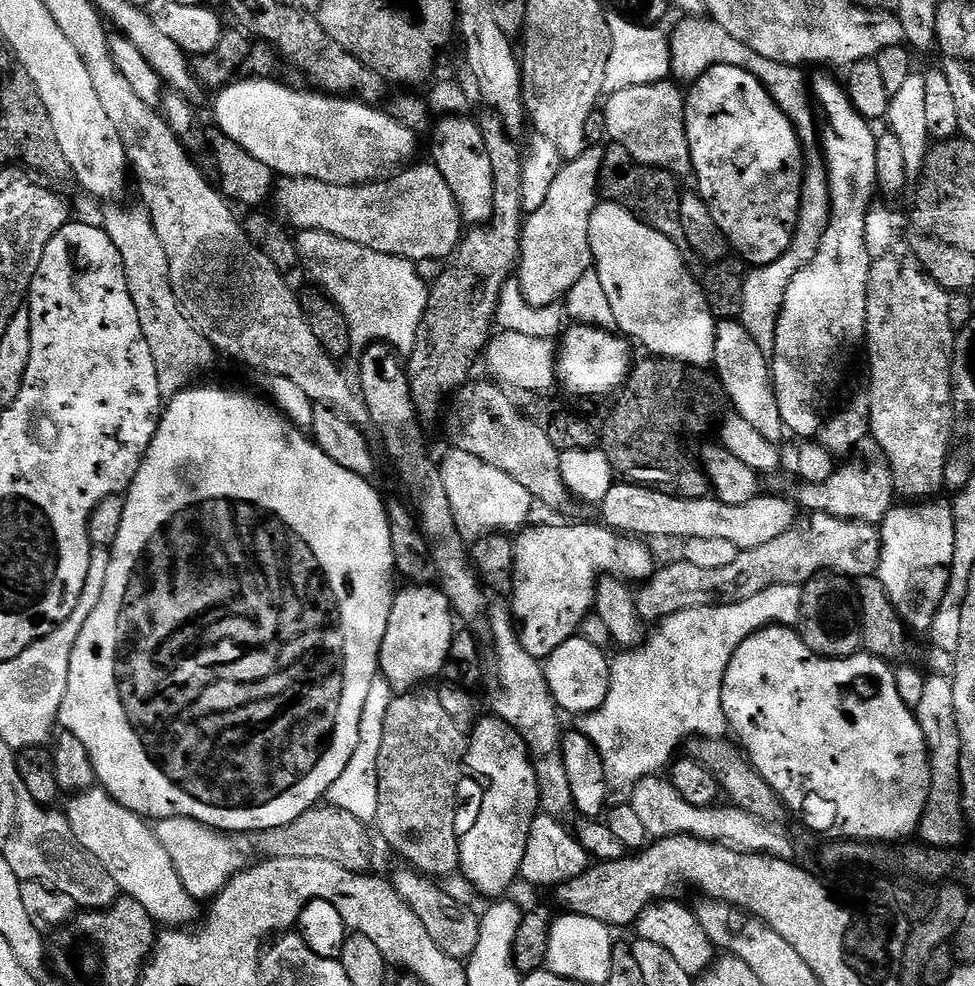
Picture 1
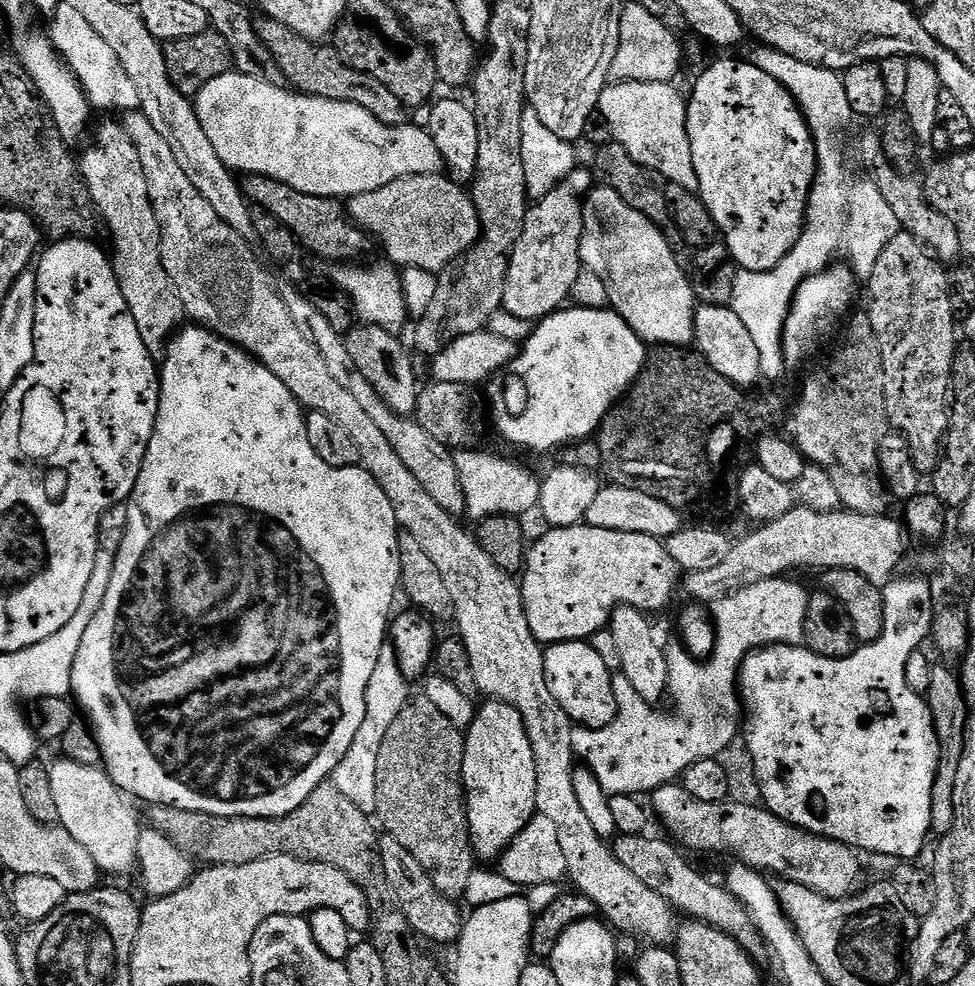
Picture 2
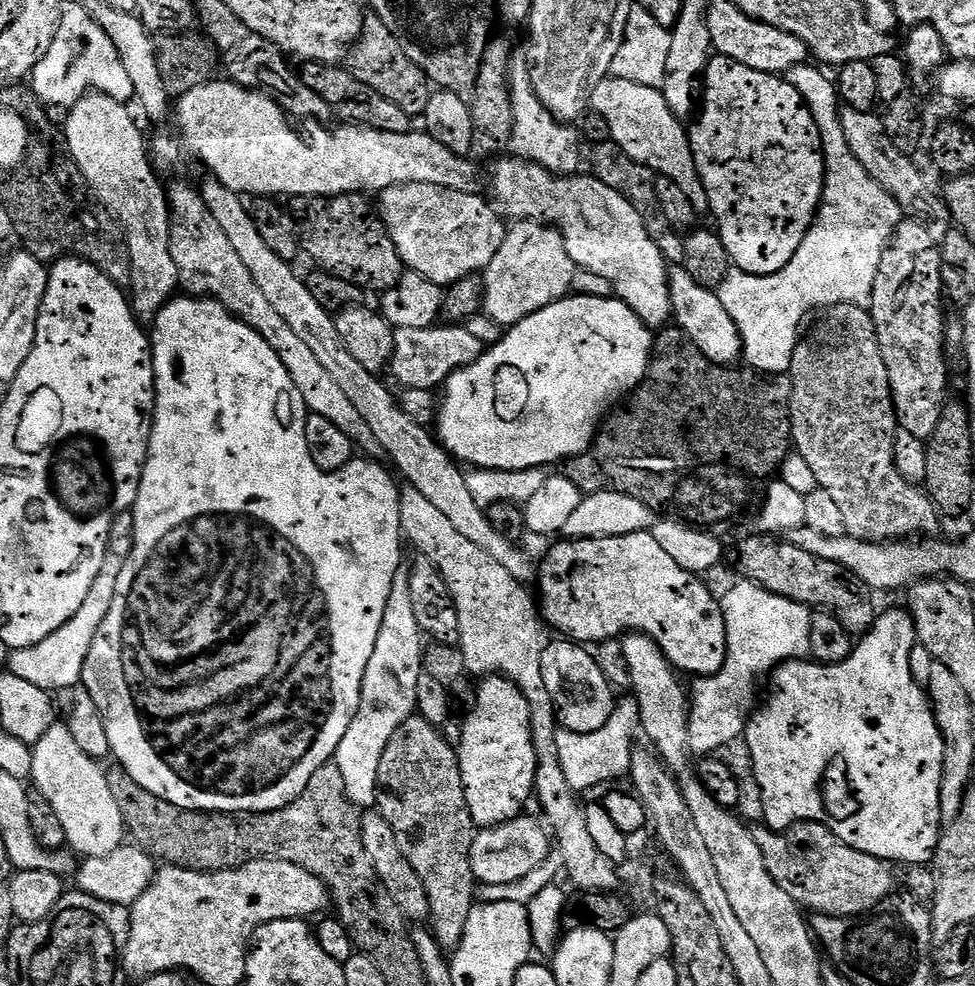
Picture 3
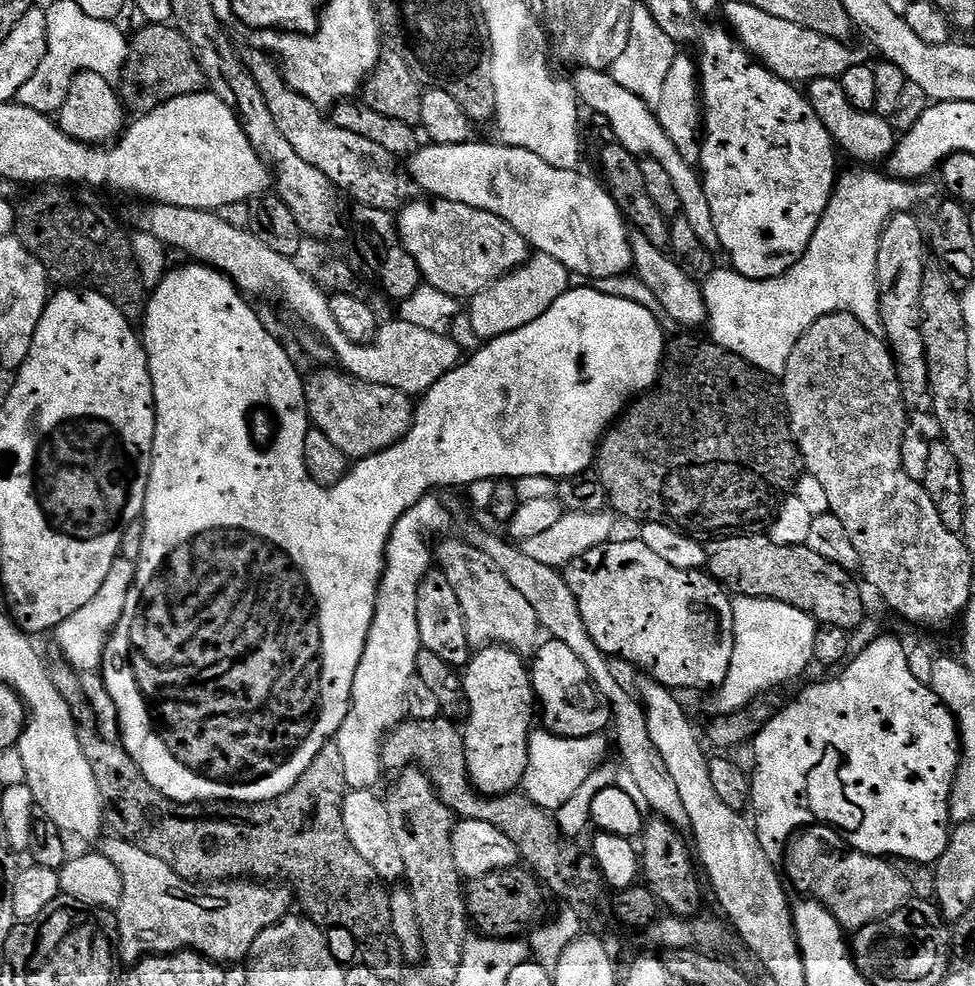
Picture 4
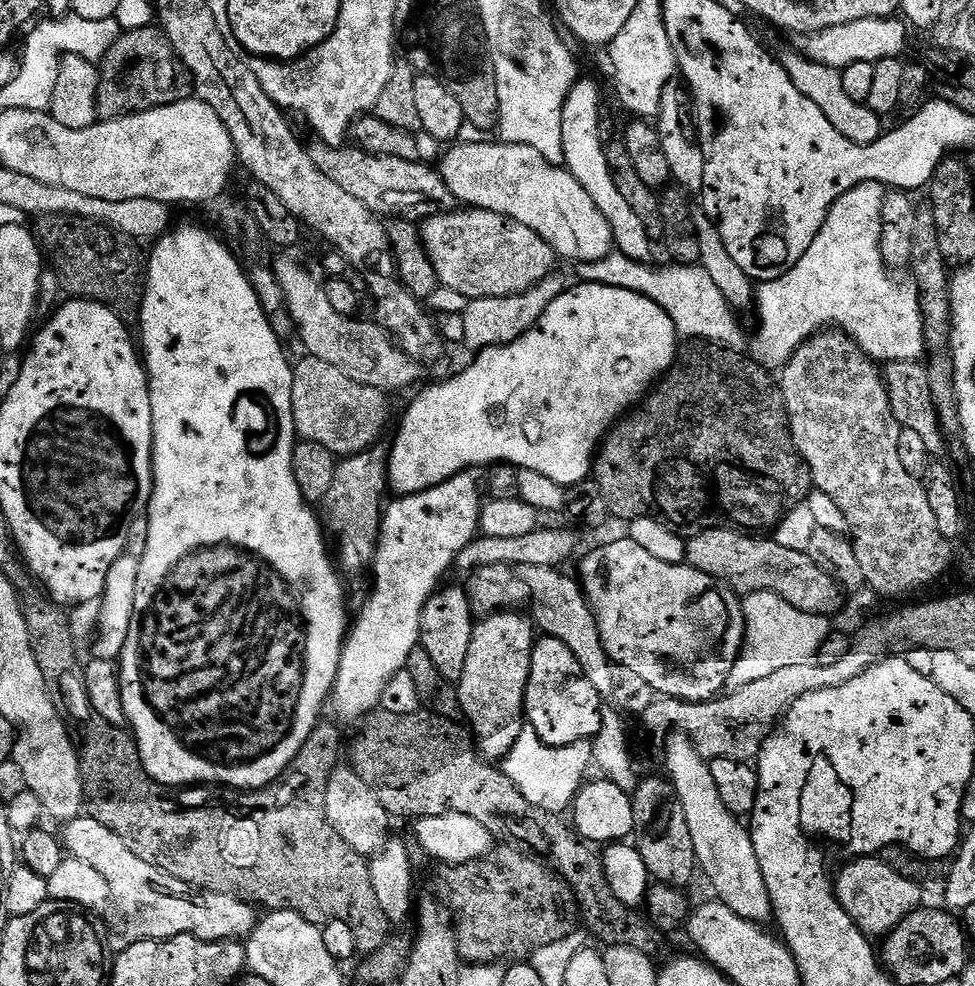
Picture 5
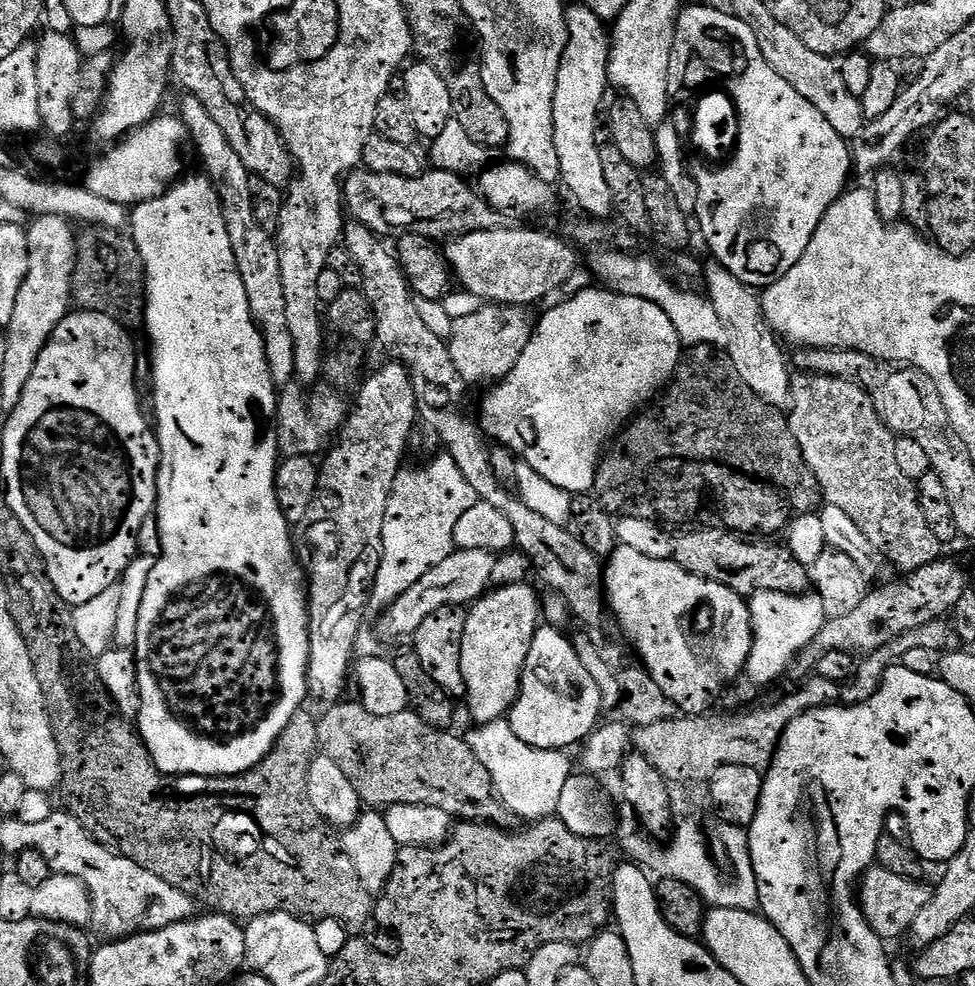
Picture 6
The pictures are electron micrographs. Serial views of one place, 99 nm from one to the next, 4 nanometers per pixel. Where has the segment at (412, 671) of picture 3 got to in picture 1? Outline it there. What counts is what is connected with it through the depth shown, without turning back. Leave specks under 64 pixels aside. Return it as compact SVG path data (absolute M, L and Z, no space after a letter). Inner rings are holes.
M377 678L368 681L366 706L358 730L358 746L354 746L354 755L346 762L338 782L330 786L326 800L331 807L346 810L354 814L361 822L371 825L378 814L378 753L382 751L382 734L386 730L386 716L394 699L394 693L387 680Z

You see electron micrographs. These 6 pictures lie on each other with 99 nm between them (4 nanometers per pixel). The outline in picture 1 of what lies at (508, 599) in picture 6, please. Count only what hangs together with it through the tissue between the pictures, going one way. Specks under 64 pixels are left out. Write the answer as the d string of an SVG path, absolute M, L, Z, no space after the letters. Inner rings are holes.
M495 714L489 717L471 729L464 754L467 771L481 776L488 785L476 821L460 837L460 872L481 897L504 898L509 895L508 887L520 880L526 844L540 808L540 791L528 747L518 730Z

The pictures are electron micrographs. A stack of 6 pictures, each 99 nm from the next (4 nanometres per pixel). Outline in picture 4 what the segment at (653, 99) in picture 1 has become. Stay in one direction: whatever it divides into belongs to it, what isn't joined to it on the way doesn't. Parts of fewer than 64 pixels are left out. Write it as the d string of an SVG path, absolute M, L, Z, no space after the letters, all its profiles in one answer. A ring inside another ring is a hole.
M598 68L575 69L576 76L571 77L572 86L576 89L577 101L585 109L602 114L614 126L616 135L615 143L630 150L638 158L649 158L656 162L662 162L666 174L678 189L678 198L682 198L680 207L682 218L694 226L694 234L698 234L698 240L702 246L706 246L714 254L721 251L718 230L714 226L714 214L710 210L710 202L706 202L706 190L701 173L682 154L678 154L678 146L666 136L666 130L662 128L654 108L643 100L638 94L631 93L618 82L607 71Z

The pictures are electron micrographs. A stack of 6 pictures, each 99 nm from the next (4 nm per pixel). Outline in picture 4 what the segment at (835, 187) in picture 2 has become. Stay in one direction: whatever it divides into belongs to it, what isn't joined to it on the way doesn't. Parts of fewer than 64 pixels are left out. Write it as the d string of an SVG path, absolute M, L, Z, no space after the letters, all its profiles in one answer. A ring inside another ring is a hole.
M880 170L856 171L860 172L848 172L845 176L843 173L839 177L836 190L814 230L814 238L810 238L810 246L790 271L769 280L751 280L741 272L716 266L710 275L703 277L704 301L708 307L706 328L712 331L711 343L721 344L755 368L780 378L790 358L790 350L794 350L798 338L802 338L802 334L806 334L806 330L810 330L810 326L814 326L814 322L826 314L849 312L858 318L858 322L862 322L862 326L866 326L866 330L875 333L881 331L880 291L876 285L874 257L878 254L880 235L888 220L915 202L917 185L895 179L883 171L876 172Z

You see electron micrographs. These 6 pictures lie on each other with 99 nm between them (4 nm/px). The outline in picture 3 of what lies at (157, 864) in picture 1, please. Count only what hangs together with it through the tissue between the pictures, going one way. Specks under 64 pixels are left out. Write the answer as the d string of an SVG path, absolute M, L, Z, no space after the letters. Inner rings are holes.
M57 722L32 749L31 783L54 806L62 830L66 830L67 847L81 857L105 856L122 847L126 840L126 829L122 812L110 794L105 769L97 761L91 760L74 742L67 723Z

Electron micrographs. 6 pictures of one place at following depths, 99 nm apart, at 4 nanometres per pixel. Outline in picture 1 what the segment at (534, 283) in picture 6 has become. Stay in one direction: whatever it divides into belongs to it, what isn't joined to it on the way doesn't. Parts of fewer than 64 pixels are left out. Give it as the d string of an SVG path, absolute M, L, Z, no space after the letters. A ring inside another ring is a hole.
M415 164L371 184L277 179L274 184L275 215L293 229L329 232L346 238L346 242L358 242L358 246L378 250L378 254L401 256L413 262L420 259L447 261L459 248L466 225L460 218L458 202L450 186L446 186L446 178L442 178L435 164Z

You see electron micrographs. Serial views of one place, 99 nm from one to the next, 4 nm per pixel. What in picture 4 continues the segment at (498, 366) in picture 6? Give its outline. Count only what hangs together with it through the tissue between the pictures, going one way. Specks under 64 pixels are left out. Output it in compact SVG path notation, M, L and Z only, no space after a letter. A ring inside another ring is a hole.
M544 252L529 255L527 262L514 268L499 280L489 284L483 292L471 297L472 307L467 309L473 330L481 342L487 342L510 334L522 326L530 326L534 318L542 318L558 298L569 289L569 270L558 262L558 258L550 258Z

